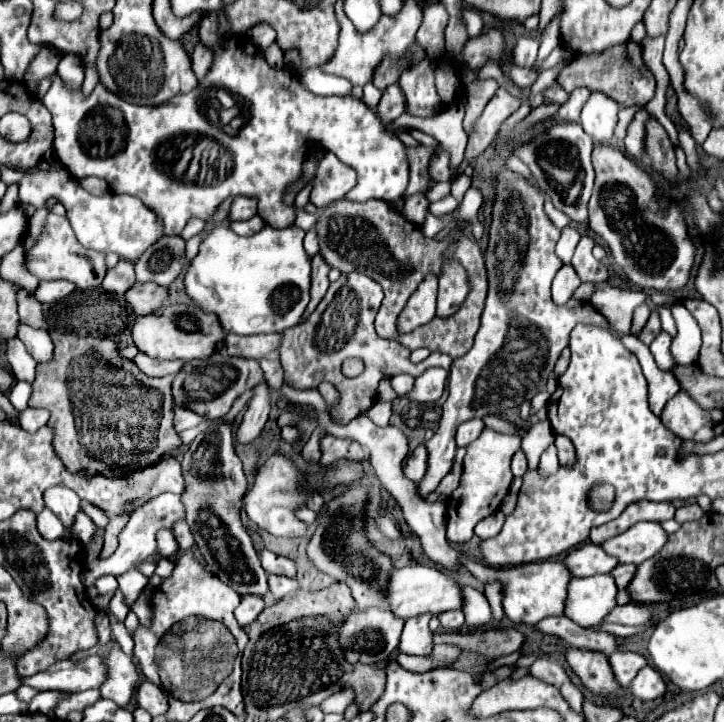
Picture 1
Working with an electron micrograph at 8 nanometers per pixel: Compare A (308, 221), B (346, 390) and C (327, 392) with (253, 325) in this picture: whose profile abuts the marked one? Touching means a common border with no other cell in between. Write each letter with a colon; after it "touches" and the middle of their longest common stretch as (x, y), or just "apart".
A: touches (300, 227)
B: touches (292, 326)
C: apart

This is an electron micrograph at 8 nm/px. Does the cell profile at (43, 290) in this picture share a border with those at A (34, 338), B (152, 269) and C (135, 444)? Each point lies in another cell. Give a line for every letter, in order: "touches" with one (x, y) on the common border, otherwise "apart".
A: apart
B: apart
C: touches (38, 301)

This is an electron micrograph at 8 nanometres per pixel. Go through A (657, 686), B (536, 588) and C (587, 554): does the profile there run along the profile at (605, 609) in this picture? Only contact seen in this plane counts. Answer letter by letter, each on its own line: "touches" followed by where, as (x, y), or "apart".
A: apart
B: touches (567, 595)
C: touches (592, 575)

